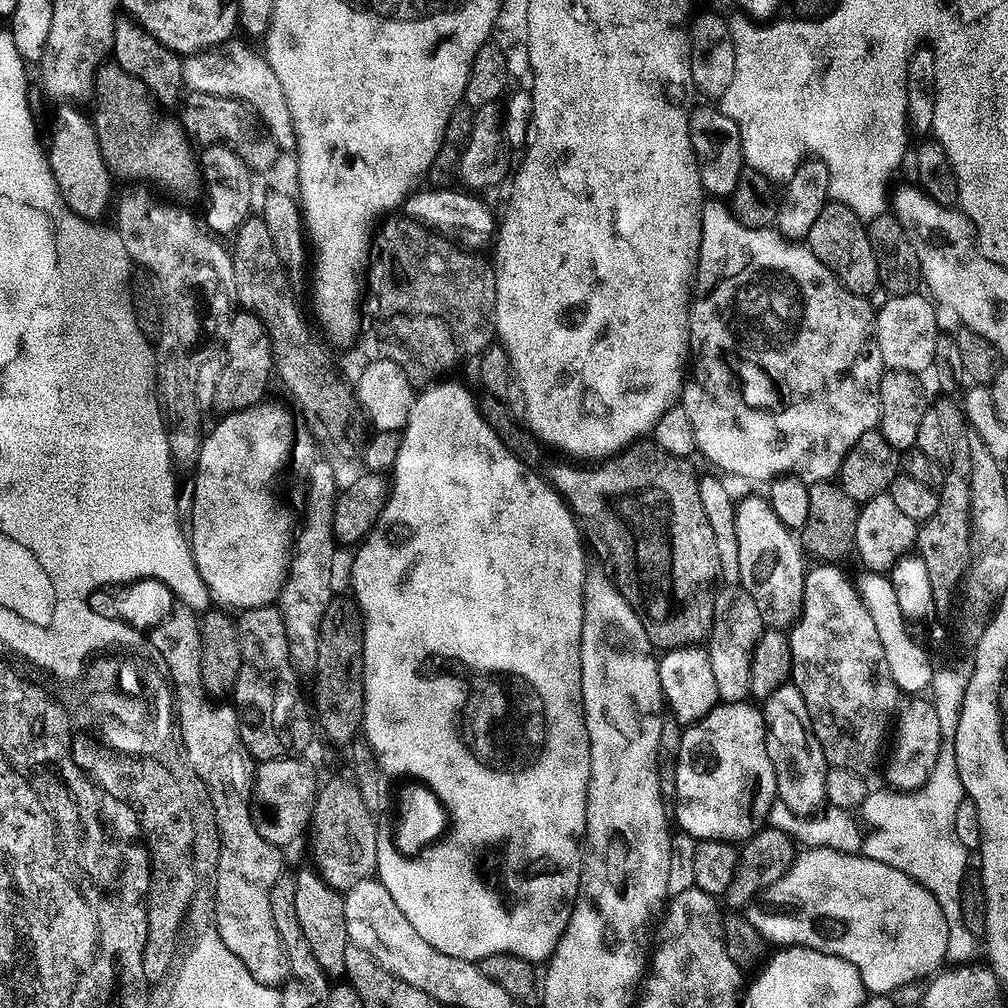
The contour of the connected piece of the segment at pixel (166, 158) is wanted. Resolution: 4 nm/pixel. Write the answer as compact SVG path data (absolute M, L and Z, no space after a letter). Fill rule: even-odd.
M115 62L101 64L96 72L95 100L97 142L113 173L128 172L133 168L146 179L176 192L190 187L195 180L197 183L198 156L188 145L189 133L179 119L160 120L156 113L158 104L151 90L134 78L134 74L126 74L126 70Z

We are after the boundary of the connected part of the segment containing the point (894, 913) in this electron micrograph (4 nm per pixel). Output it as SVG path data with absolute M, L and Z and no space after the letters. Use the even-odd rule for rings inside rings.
M805 847L786 874L762 893L762 899L747 905L746 918L769 945L813 948L850 962L872 994L892 994L895 988L904 988L923 976L923 980L931 977L941 971L948 956L948 923L938 898L926 886L900 870L874 862L874 858L833 848Z

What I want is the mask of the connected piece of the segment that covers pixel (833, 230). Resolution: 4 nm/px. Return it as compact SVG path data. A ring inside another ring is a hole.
M829 202L814 218L806 237L806 247L850 290L855 296L867 298L879 285L878 262L874 258L874 250L870 246L868 229L865 221L854 214L845 204Z

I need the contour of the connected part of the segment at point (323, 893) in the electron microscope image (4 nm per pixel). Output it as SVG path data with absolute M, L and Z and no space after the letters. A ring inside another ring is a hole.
M311 867L308 868L302 869L294 876L296 885L294 914L298 914L298 926L302 926L302 934L306 934L306 943L318 961L318 966L322 966L324 975L329 978L340 978L344 976L346 946L350 942L346 934L344 897L337 889L331 888L325 880L321 880Z

